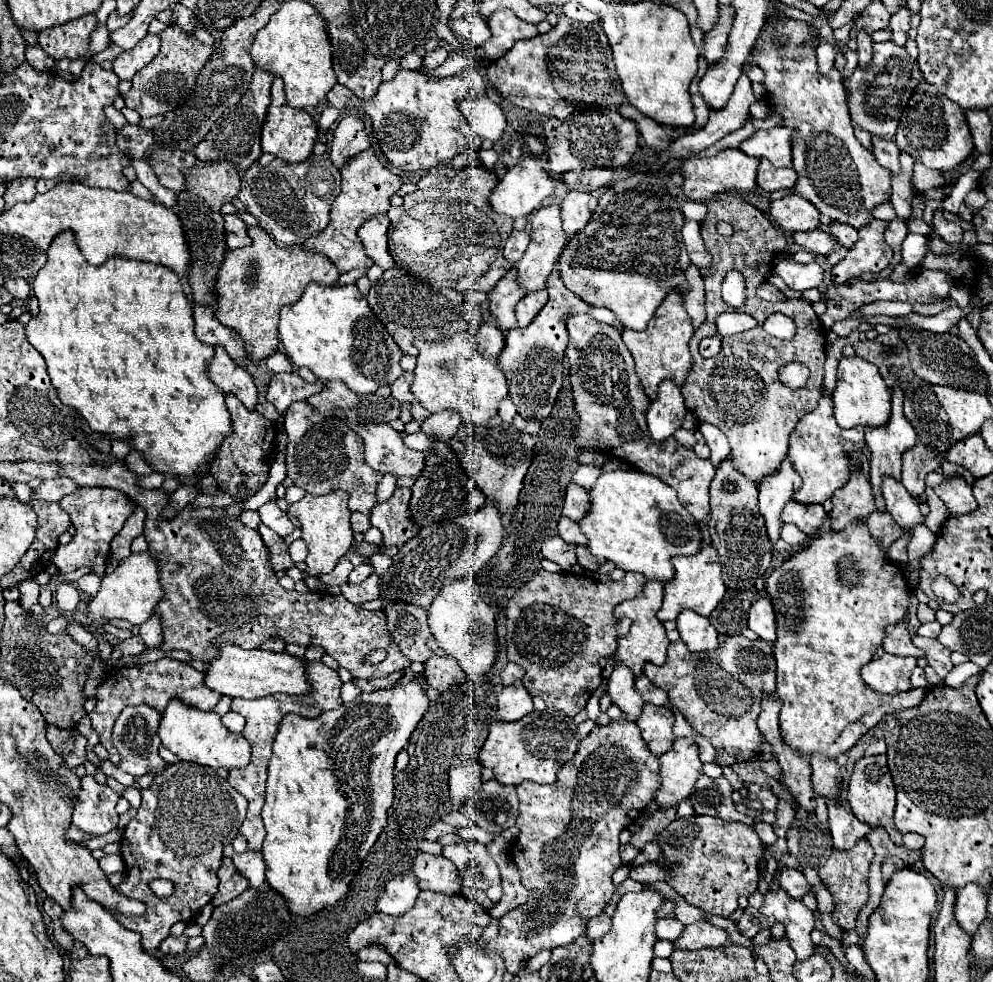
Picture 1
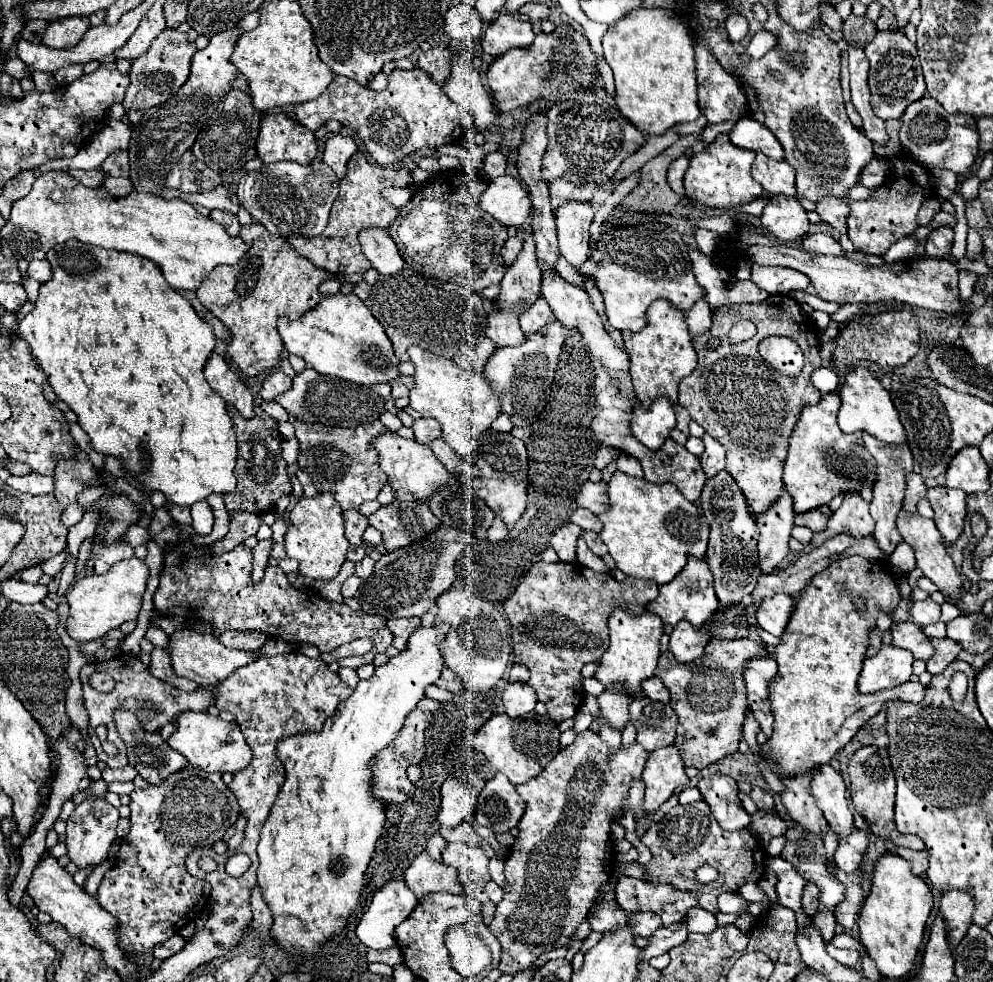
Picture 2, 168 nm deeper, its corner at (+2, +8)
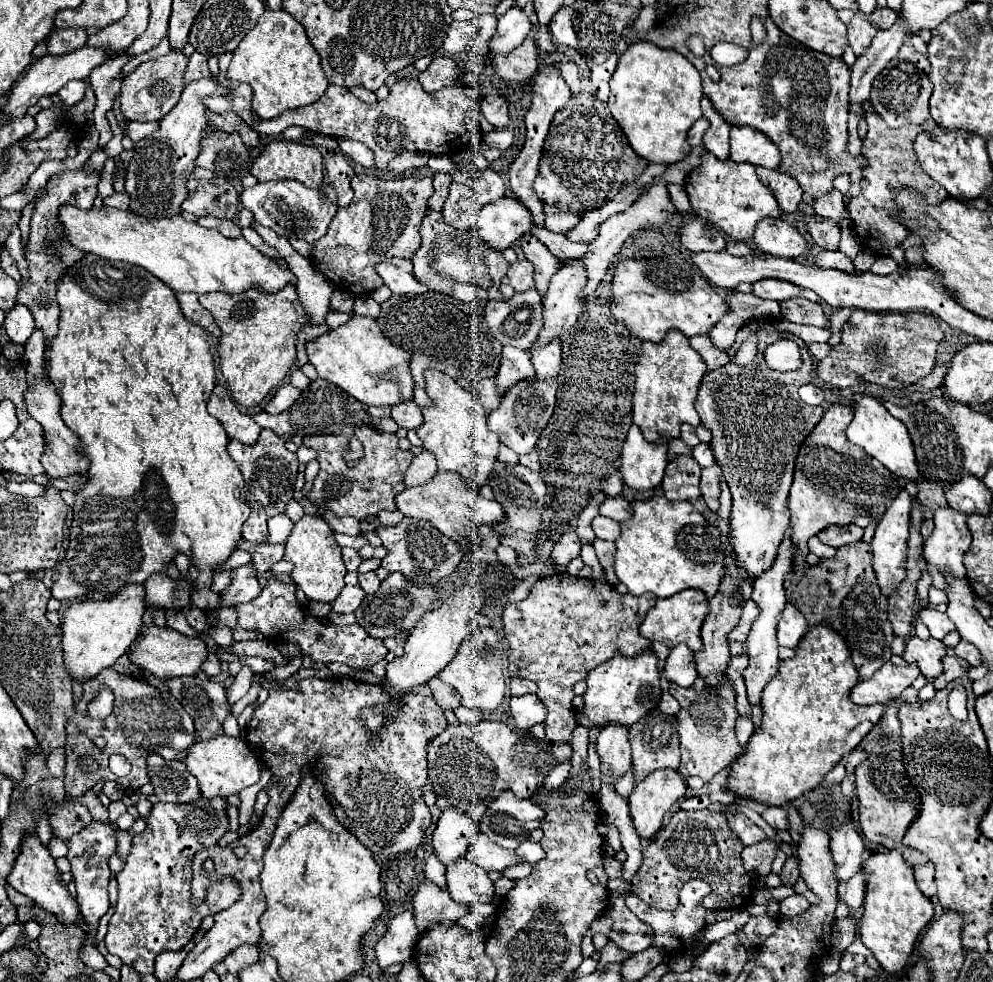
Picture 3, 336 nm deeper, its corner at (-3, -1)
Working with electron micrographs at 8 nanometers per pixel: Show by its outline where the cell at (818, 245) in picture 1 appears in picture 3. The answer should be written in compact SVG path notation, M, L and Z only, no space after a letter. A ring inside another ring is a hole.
M820 250L814 256L814 264L820 266L820 268L834 268L834 270L840 270L840 272L854 274L852 260L846 254L842 254L842 252L826 252L826 250Z

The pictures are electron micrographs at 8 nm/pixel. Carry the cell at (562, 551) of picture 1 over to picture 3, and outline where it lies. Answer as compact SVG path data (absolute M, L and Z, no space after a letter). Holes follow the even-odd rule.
M564 532L558 538L558 542L554 544L550 558L558 566L558 570L564 572L566 566L568 566L568 562L572 558L576 558L576 556L580 556L580 538L576 536L576 532Z

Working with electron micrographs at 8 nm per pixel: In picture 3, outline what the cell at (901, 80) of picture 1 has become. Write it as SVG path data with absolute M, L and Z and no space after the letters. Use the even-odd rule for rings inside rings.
M908 42L900 48L898 56L890 60L890 64L880 72L878 80L874 80L870 104L874 106L876 114L884 118L890 128L902 128L906 124L926 124L928 114L928 100L932 94L932 82L928 78L930 62L926 56L918 54L914 46Z

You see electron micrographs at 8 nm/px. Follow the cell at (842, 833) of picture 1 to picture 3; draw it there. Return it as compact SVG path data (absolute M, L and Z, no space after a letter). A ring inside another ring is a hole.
M864 870L858 872L858 876L852 876L846 880L846 884L838 886L838 900L842 900L850 910L858 910L864 902Z

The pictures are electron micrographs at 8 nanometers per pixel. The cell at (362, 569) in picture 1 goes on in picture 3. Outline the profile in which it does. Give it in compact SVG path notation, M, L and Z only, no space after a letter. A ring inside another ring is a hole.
M368 572L368 574L360 574L360 586L366 594L374 594L378 588L380 588L380 580L374 572Z

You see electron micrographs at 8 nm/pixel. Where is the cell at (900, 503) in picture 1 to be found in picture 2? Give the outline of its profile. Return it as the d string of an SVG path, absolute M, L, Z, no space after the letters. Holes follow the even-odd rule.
M899 511L897 515L897 529L903 537L903 541L907 541L913 549L915 549L915 555L917 555L917 567L923 571L925 577L929 577L941 593L949 595L949 597L959 597L959 591L961 591L961 579L959 579L959 573L951 561L951 557L947 555L943 543L941 543L941 533L937 531L935 523L931 519L925 519L917 513L909 513L909 511Z

